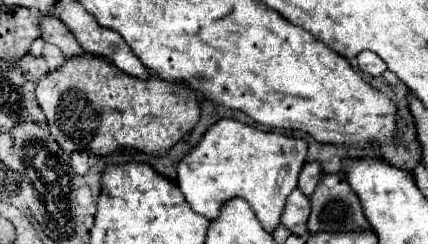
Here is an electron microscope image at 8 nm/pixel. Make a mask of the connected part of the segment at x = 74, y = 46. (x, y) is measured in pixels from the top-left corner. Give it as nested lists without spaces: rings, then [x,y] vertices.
[[[39,16],[39,24],[43,26],[41,38],[43,38],[45,42],[49,42],[49,44],[59,46],[61,52],[63,52],[67,58],[83,54],[83,48],[77,44],[77,40],[73,38],[73,34],[67,30],[67,26],[65,26],[59,18],[55,18],[55,16],[51,16],[51,18]]]

